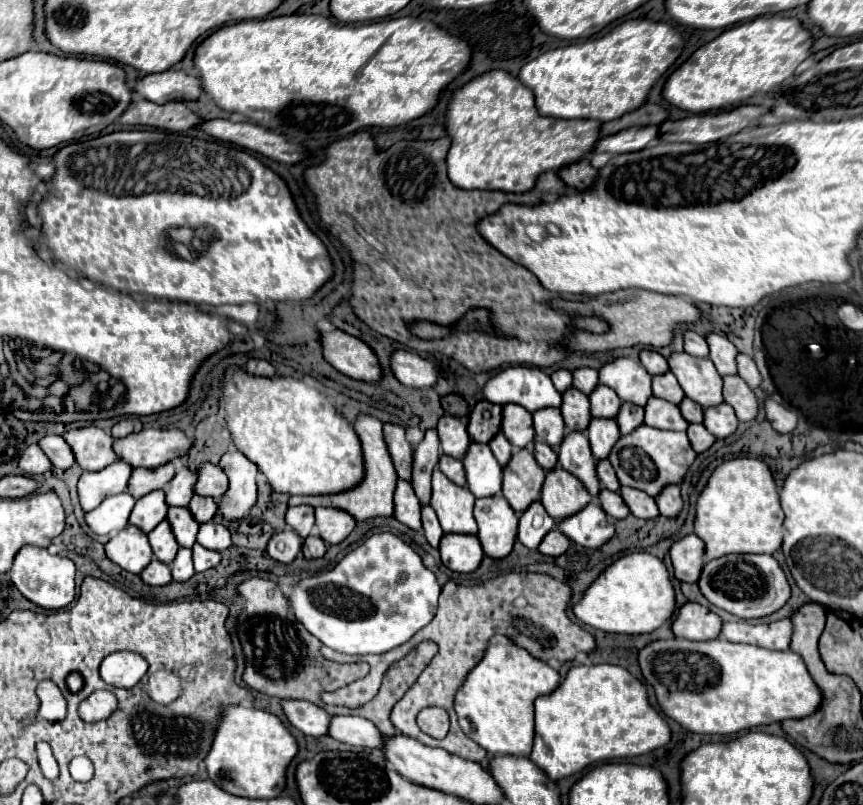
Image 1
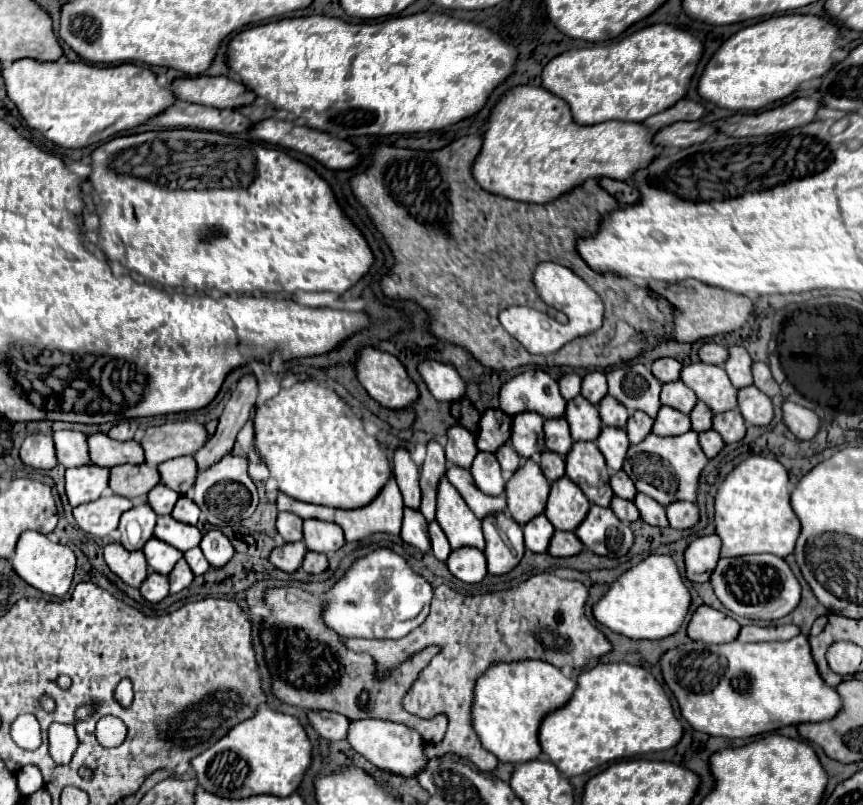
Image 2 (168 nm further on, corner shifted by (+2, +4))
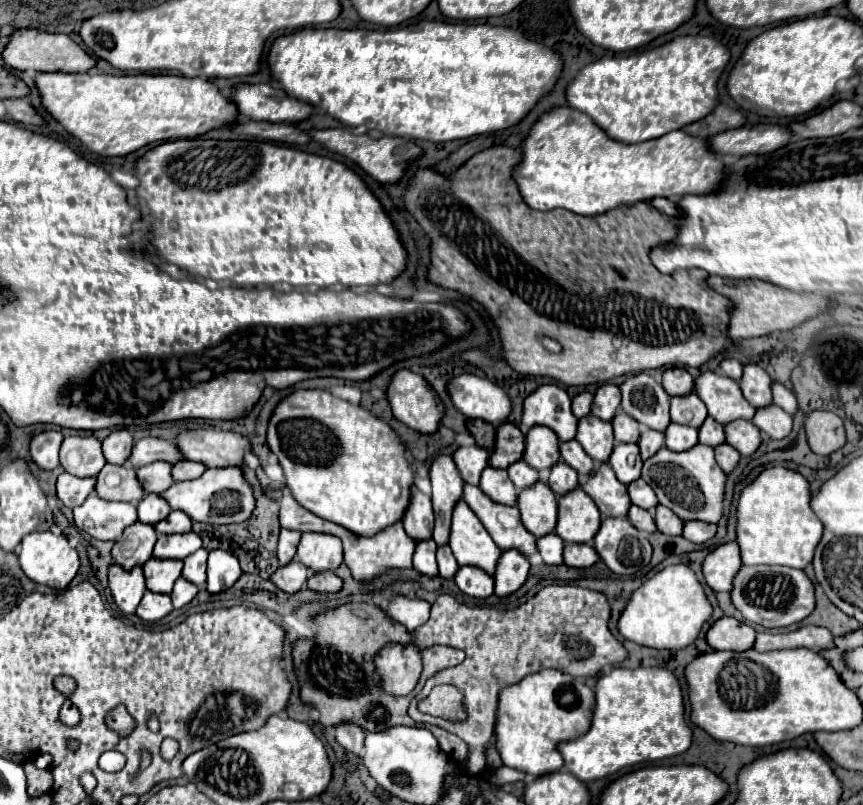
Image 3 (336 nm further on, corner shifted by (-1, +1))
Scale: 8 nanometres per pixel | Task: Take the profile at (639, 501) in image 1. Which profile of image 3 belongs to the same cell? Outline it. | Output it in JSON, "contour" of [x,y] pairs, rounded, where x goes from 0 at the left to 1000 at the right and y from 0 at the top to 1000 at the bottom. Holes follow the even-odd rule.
{"contour":[[[762,626],[762,631],[758,631],[758,648],[760,648],[762,658],[769,661],[769,663],[776,663],[776,666],[788,666],[790,663],[793,648],[779,634],[774,634],[765,626]]]}

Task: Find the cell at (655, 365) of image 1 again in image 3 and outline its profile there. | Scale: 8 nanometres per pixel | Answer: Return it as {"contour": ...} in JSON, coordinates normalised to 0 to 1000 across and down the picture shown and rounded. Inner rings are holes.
{"contour":[[[774,457],[767,470],[767,480],[776,492],[790,492],[804,484],[804,470],[795,457]]]}

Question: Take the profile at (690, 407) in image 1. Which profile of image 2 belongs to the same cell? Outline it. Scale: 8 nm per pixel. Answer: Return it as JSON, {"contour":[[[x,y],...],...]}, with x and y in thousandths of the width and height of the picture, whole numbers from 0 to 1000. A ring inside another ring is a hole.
{"contour":[[[810,498],[805,503],[805,508],[801,511],[801,525],[803,525],[803,535],[808,538],[815,538],[815,535],[822,535],[826,530],[826,513]]]}

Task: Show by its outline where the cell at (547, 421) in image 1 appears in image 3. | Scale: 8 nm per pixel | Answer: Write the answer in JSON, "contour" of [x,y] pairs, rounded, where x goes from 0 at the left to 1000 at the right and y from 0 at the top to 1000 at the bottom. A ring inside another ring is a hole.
{"contour":[[[658,547],[658,549],[649,549],[649,566],[651,571],[663,579],[670,591],[677,596],[679,591],[684,591],[684,586],[688,584],[686,571],[679,566],[679,561],[672,557],[672,552],[667,552],[667,547]]]}

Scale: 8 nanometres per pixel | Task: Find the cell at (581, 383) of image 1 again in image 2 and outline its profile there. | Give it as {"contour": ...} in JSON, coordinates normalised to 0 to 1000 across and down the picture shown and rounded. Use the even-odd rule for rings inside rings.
{"contour":[[[694,461],[683,463],[683,466],[676,471],[673,491],[676,491],[683,501],[687,501],[687,503],[692,506],[694,498],[703,491],[703,471],[701,471],[701,466],[694,463]]]}

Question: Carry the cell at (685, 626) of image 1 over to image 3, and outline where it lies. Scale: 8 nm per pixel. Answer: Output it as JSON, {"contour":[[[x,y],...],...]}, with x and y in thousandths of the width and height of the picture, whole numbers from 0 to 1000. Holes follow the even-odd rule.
{"contour":[[[837,765],[834,770],[830,770],[818,785],[818,798],[827,807],[862,810],[871,805],[874,793],[876,793],[874,780],[869,780],[862,773],[855,773],[853,768],[844,768],[844,765]]]}

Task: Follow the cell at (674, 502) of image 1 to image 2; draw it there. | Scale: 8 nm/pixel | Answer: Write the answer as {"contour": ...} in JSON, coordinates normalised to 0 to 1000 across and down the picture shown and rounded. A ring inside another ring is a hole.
{"contour":[[[784,622],[773,630],[773,645],[780,657],[801,657],[810,650],[810,630],[803,625]]]}

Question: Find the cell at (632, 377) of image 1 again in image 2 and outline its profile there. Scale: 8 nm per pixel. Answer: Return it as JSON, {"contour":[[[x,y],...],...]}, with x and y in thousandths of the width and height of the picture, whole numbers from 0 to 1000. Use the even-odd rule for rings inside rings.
{"contour":[[[722,453],[703,466],[703,476],[706,491],[722,501],[729,511],[745,511],[757,520],[761,518],[761,508],[766,506],[766,476],[747,453]]]}

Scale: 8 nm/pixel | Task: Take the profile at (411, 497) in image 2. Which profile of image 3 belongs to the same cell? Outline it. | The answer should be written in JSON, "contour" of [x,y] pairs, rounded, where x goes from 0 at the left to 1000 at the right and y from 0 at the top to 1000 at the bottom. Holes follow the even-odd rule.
{"contour":[[[477,604],[475,606],[475,626],[466,641],[468,658],[480,671],[494,671],[501,663],[501,646],[503,646],[503,639],[501,639],[498,616],[489,614],[482,604]]]}

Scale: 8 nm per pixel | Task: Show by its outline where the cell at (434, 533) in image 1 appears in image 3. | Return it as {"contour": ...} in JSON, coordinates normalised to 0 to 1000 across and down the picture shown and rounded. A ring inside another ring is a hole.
{"contour":[[[519,676],[508,681],[508,706],[510,706],[512,718],[524,718],[528,713],[528,708],[531,708],[528,693],[524,691],[524,683],[519,681]]]}

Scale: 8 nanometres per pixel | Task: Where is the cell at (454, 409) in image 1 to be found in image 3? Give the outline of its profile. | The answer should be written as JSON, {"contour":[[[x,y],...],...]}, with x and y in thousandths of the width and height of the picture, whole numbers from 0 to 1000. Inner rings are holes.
{"contour":[[[542,519],[540,522],[540,532],[549,542],[549,547],[552,547],[554,554],[559,554],[563,559],[570,559],[572,542],[575,542],[575,534],[572,534],[570,527],[565,527],[561,522],[547,522],[547,519]]]}

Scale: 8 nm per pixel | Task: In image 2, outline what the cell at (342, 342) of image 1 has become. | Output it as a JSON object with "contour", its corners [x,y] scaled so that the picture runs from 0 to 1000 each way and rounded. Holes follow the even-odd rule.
{"contour":[[[430,431],[421,434],[414,463],[425,488],[448,508],[465,511],[486,498],[483,478],[472,466],[467,451],[451,439]]]}

